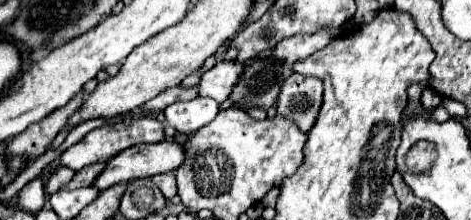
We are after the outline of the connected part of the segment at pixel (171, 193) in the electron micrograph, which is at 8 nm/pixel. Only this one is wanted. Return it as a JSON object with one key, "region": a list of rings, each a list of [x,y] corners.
{"region":[[[165,173],[165,175],[155,175],[153,179],[151,179],[159,189],[161,189],[161,193],[167,197],[167,199],[171,199],[171,197],[175,197],[177,195],[177,183],[175,183],[175,173]]]}

